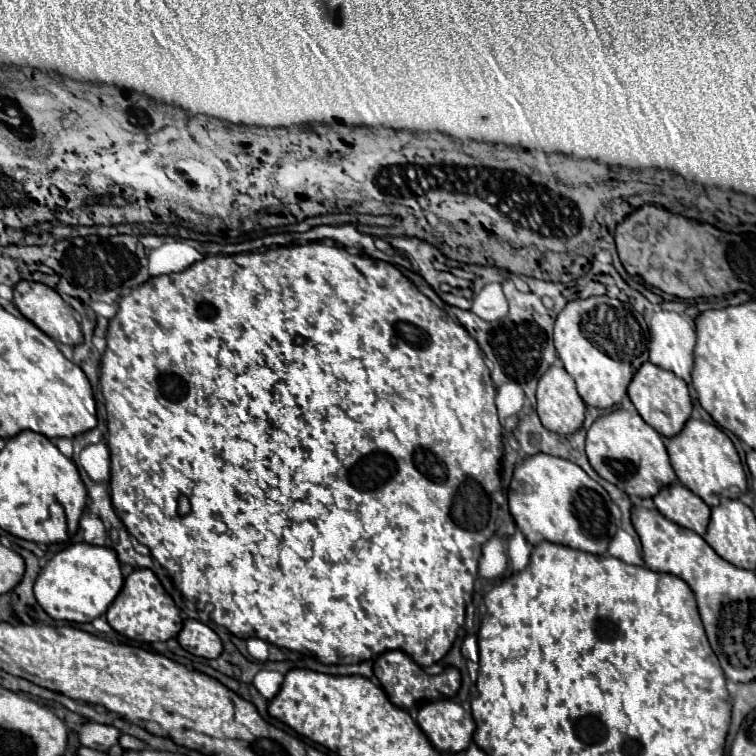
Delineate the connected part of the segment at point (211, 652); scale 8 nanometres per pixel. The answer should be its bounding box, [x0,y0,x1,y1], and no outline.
[176,620,222,658]

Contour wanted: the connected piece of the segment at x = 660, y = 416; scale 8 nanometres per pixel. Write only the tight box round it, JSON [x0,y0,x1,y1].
[628,362,692,438]

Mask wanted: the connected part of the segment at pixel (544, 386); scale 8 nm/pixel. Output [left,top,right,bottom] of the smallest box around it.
[536,366,586,434]

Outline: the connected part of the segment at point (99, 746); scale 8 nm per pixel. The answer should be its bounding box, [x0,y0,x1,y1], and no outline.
[78,722,120,752]

